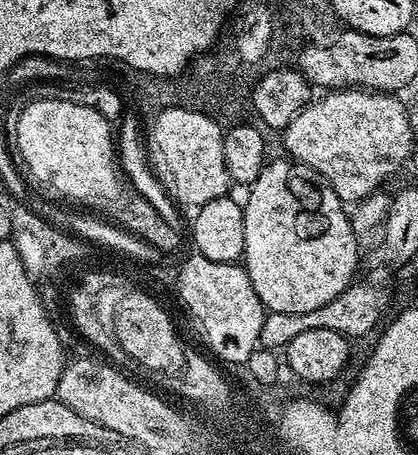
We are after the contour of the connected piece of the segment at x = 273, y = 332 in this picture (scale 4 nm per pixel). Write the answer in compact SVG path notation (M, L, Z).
M353 280L352 284L346 287L346 291L342 291L342 295L330 299L330 303L322 303L322 307L314 307L314 311L305 313L265 312L264 326L260 332L260 345L265 349L284 351L290 341L302 334L302 331L325 328L351 339L363 335L375 325L381 324L385 320L384 312L387 311L388 304L392 301L392 293L380 281L360 280Z

